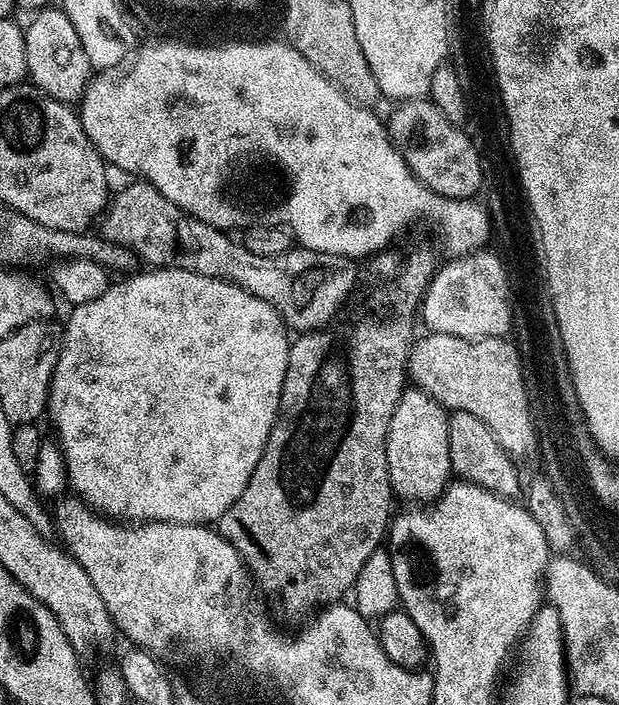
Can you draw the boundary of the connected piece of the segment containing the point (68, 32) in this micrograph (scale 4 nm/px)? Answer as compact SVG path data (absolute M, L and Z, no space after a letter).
M56 6L37 11L33 16L36 17L24 28L27 79L38 90L64 104L79 101L89 80L93 79L94 69L86 58L86 50L82 50L82 42L78 39L78 30L74 30L74 22L70 22L67 14Z

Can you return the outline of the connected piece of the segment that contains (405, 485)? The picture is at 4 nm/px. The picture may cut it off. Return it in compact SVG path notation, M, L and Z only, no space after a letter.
M412 386L400 395L394 418L390 418L390 430L386 438L386 462L392 483L393 493L397 497L405 496L408 502L431 502L439 498L453 479L450 462L450 442L448 441L449 413L430 394Z

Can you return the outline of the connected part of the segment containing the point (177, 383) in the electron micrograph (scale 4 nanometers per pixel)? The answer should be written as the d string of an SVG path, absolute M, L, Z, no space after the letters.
M152 268L151 270L144 271L148 272L137 271L135 274L128 274L123 278L117 279L120 280L117 284L116 281L109 283L106 294L102 294L102 298L94 298L93 304L79 305L78 310L73 311L76 313L73 314L72 321L68 325L66 323L63 325L64 343L60 345L60 357L58 358L56 369L50 382L46 416L47 419L52 419L52 424L56 427L57 437L55 436L55 439L59 443L60 452L64 455L64 461L66 462L68 488L79 499L83 500L93 512L98 512L101 516L111 518L117 522L169 520L170 522L178 522L179 524L207 525L209 522L219 521L220 516L226 514L226 510L230 510L230 506L234 506L234 502L238 502L242 490L246 490L246 482L250 482L250 474L254 474L254 466L258 466L258 462L262 458L264 447L270 438L270 430L275 426L276 416L280 413L280 395L282 394L282 382L286 378L290 332L285 325L284 319L274 310L274 306L270 306L262 298L258 298L254 294L242 290L238 285L231 284L229 280L210 278L209 276L203 276L197 272L182 270L181 268Z

